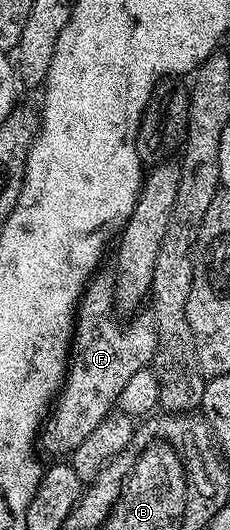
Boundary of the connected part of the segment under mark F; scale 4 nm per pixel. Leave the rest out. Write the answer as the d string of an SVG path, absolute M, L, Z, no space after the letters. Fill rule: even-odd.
M104 272L98 273L96 276L89 279L89 285L86 286L85 292L84 292L84 294L82 294L80 303L77 307L77 313L75 315L75 325L73 327L73 336L71 339L71 357L67 363L67 369L65 372L65 381L62 382L61 389L58 390L58 392L57 392L57 397L56 397L56 399L55 399L55 401L51 407L51 413L48 415L47 421L44 423L44 426L43 426L43 442L46 442L46 444L49 445L49 450L51 453L61 454L61 455L57 455L57 456L72 455L73 450L75 448L79 448L79 444L83 444L83 440L87 440L87 436L91 436L91 432L95 432L95 428L99 428L99 424L102 422L102 420L104 420L104 418L106 418L106 416L109 415L109 413L111 413L111 411L114 409L114 406L118 403L118 400L121 397L121 392L123 390L123 387L124 387L124 385L127 384L127 380L131 380L131 376L135 376L135 372L139 372L140 370L146 369L146 367L148 367L150 365L150 363L152 363L153 353L154 353L154 351L157 350L157 333L155 332L155 328L153 327L153 319L152 319L152 317L150 317L150 315L148 313L145 313L145 314L138 313L136 316L133 316L133 317L138 316L138 318L131 319L130 322L127 323L126 326L124 326L123 323L117 322L116 316L113 315L113 310L115 311L115 303L113 300L113 280L112 280L112 277L110 277L110 275L108 273L106 273L106 274L104 274Z

